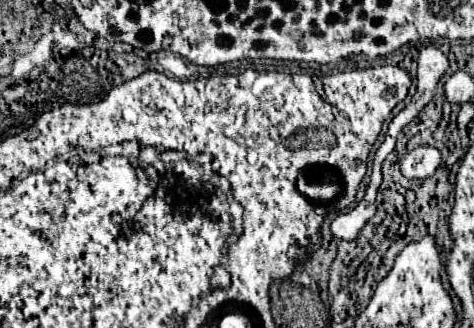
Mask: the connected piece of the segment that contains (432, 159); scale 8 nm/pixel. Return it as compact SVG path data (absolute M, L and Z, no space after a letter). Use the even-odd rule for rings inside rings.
M416 147L414 151L406 153L400 161L400 171L408 179L424 179L430 177L436 167L440 165L440 151L434 147Z

